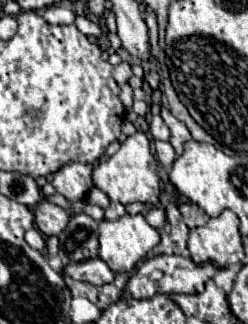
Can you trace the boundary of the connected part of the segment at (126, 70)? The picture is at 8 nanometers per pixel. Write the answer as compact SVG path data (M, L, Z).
M122 61L118 67L114 67L114 79L116 79L118 85L128 83L130 75L132 75L132 69L130 69L130 65L126 61Z

